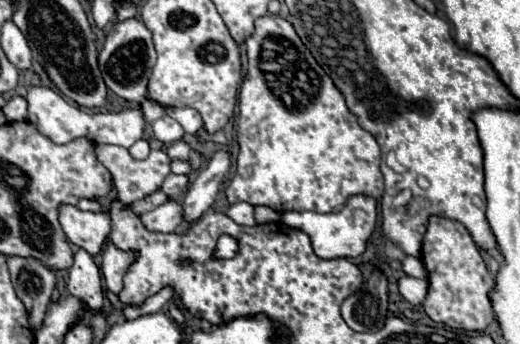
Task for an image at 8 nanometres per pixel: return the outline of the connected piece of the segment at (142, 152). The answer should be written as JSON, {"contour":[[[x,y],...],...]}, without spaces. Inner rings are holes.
{"contour":[[[144,139],[136,141],[136,143],[130,147],[130,155],[132,155],[134,159],[146,159],[148,153],[150,153],[150,147],[148,147],[148,143],[146,143]]]}

